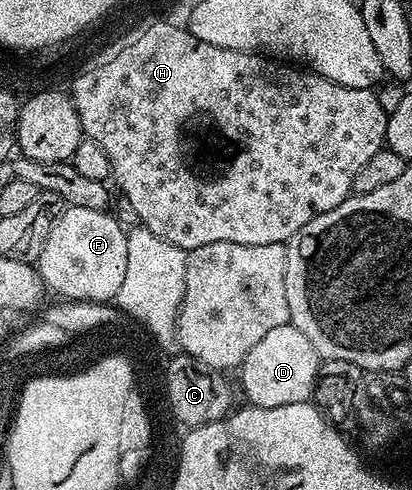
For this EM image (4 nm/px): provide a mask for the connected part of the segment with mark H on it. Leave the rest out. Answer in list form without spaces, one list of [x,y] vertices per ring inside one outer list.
[[[159,24],[149,31],[139,31],[130,40],[132,47],[110,59],[103,59],[97,66],[87,67],[80,78],[72,81],[72,99],[76,114],[80,118],[83,137],[100,146],[110,159],[110,174],[113,183],[118,183],[117,191],[132,202],[139,216],[141,227],[152,230],[160,238],[185,248],[208,246],[212,242],[236,242],[248,246],[268,246],[285,244],[292,239],[308,222],[320,214],[340,206],[354,192],[356,174],[364,170],[364,162],[372,154],[381,152],[386,142],[386,117],[388,113],[380,106],[374,88],[353,88],[340,86],[314,72],[267,58],[256,52],[228,50],[224,46],[212,46],[212,42],[200,42],[189,27]]]

